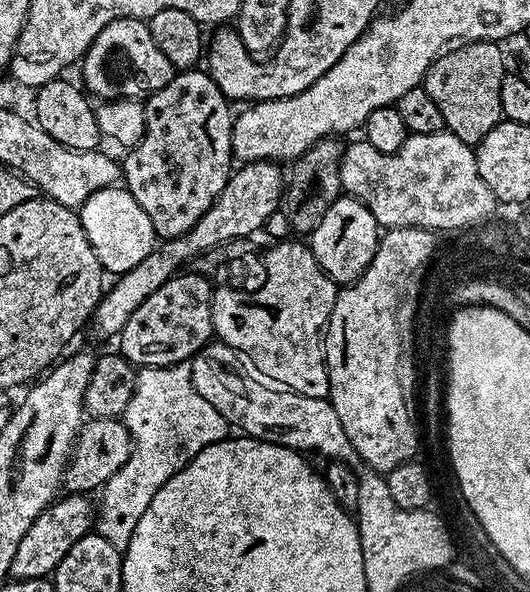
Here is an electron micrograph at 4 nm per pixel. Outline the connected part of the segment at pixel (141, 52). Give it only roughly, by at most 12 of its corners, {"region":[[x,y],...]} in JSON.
{"region":[[115,19],[80,67],[99,99],[147,99],[176,69],[147,23]]}

